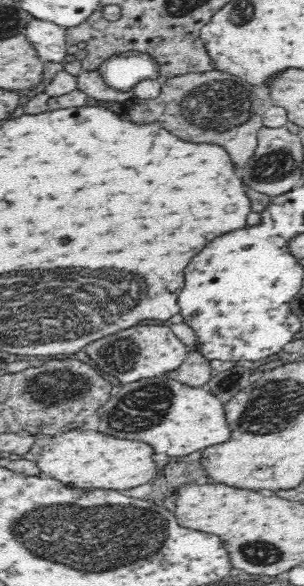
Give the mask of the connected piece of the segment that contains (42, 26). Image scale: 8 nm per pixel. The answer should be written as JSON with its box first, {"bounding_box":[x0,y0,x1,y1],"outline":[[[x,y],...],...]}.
{"bounding_box":[25,17,66,62],"outline":[[[32,17],[25,35],[44,62],[60,62],[66,55],[66,30],[57,23]]]}

